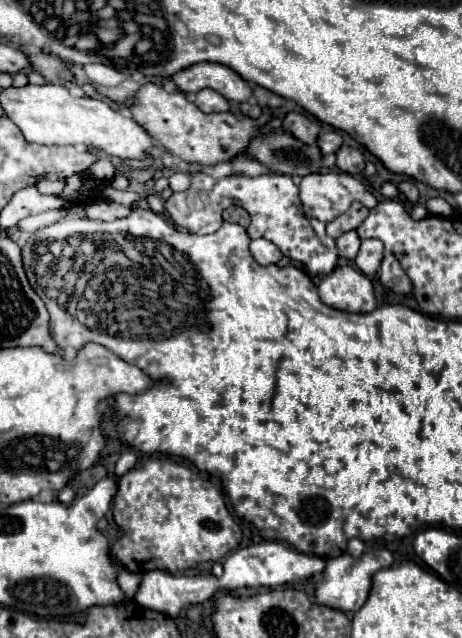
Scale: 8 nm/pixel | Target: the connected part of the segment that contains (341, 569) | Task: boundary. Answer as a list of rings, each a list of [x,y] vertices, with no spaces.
[[[385,548],[369,550],[361,558],[341,554],[337,558],[327,560],[325,570],[323,570],[323,580],[315,584],[315,604],[335,608],[335,610],[341,610],[341,612],[357,612],[365,604],[365,600],[369,596],[371,576],[375,572],[383,570],[383,568],[389,568],[391,564],[393,564],[393,554],[389,550],[385,550]]]

